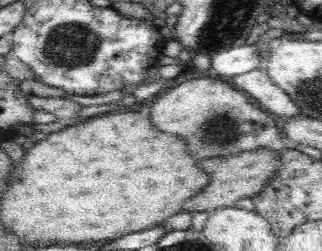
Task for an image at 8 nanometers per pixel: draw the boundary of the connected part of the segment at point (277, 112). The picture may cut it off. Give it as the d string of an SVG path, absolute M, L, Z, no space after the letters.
M257 67L243 75L232 77L231 83L239 92L245 92L257 100L260 109L267 110L274 118L293 119L293 117L303 116L299 112L301 108L297 108L287 93L270 80L265 67Z

